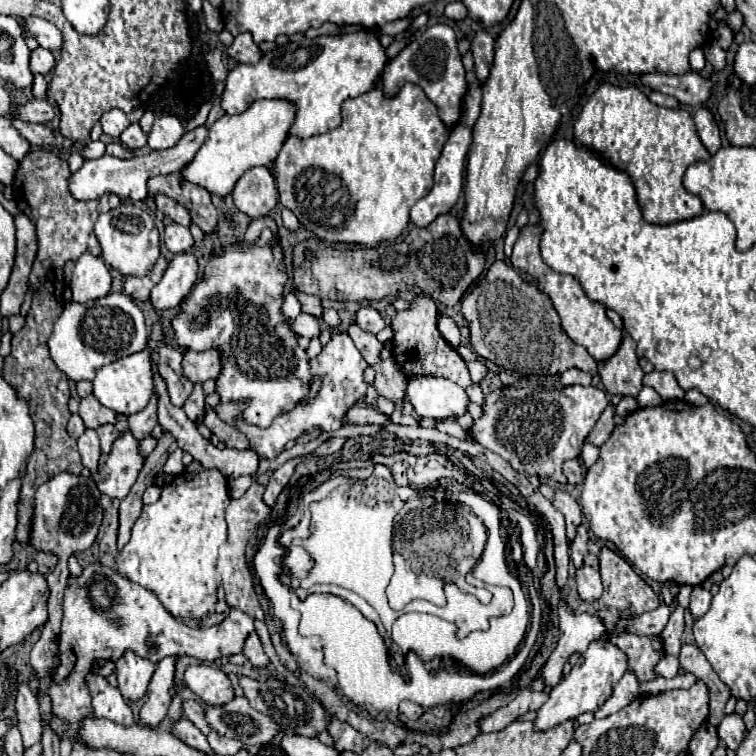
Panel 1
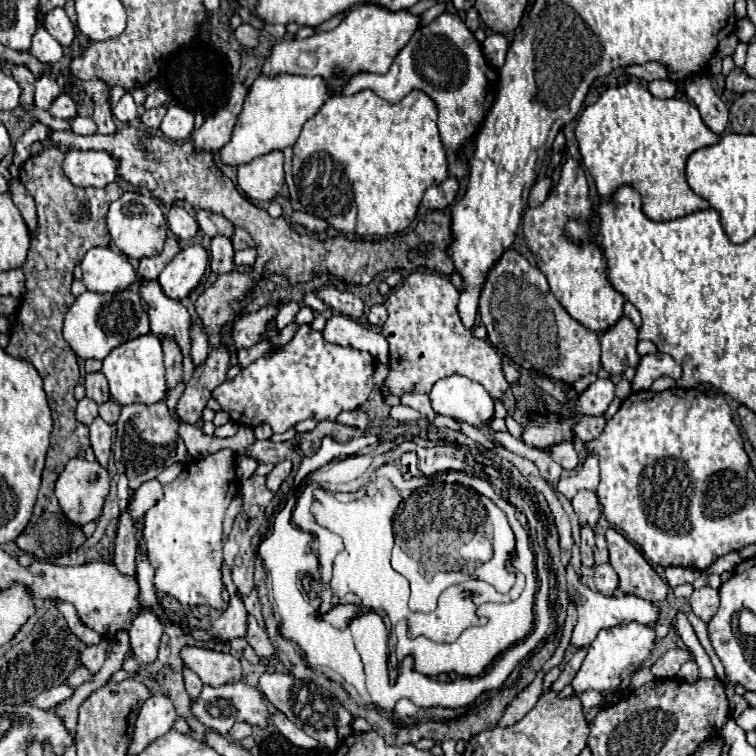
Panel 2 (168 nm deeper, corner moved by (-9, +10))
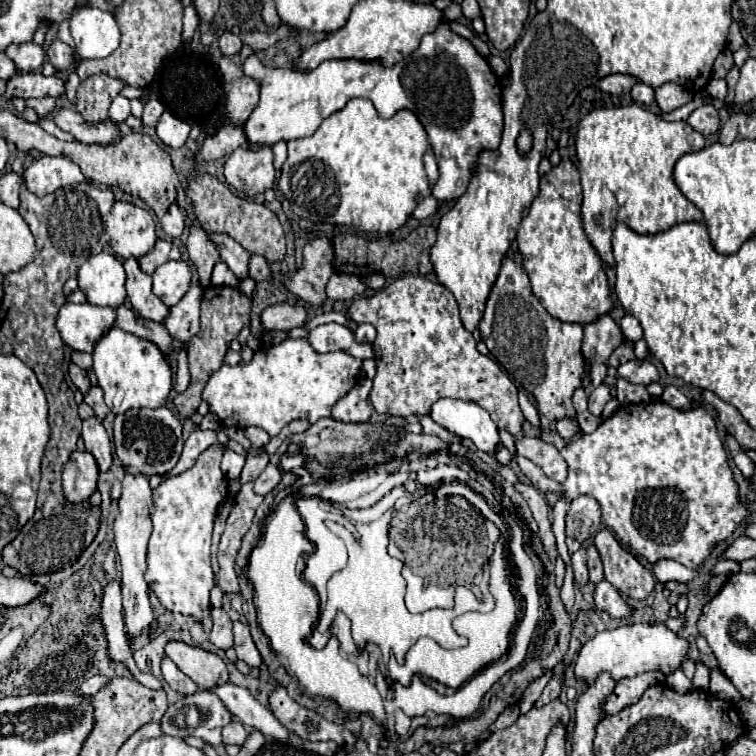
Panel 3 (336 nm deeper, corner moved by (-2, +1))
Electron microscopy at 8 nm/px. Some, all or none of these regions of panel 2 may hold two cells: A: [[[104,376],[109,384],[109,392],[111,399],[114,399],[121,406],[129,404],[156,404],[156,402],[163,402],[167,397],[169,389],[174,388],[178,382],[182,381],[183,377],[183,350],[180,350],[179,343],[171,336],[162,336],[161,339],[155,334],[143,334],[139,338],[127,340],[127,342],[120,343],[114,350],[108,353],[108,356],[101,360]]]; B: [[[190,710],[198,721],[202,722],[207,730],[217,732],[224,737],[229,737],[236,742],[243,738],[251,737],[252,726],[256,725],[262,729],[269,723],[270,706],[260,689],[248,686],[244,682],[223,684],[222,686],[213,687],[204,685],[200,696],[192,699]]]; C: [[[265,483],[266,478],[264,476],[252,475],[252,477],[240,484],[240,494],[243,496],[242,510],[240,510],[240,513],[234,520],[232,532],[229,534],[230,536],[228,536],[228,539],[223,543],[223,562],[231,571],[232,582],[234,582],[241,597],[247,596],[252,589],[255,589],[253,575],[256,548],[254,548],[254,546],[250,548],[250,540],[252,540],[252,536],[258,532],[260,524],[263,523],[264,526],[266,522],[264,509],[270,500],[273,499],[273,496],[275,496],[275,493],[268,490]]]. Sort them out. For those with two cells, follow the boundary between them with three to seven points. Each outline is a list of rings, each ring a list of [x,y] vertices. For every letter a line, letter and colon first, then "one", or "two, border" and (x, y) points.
A: two, border (161, 339), (160, 348), (165, 368), (166, 385), (169, 388)
B: two, border (252, 725), (247, 721), (237, 721), (228, 730), (229, 736)
C: one

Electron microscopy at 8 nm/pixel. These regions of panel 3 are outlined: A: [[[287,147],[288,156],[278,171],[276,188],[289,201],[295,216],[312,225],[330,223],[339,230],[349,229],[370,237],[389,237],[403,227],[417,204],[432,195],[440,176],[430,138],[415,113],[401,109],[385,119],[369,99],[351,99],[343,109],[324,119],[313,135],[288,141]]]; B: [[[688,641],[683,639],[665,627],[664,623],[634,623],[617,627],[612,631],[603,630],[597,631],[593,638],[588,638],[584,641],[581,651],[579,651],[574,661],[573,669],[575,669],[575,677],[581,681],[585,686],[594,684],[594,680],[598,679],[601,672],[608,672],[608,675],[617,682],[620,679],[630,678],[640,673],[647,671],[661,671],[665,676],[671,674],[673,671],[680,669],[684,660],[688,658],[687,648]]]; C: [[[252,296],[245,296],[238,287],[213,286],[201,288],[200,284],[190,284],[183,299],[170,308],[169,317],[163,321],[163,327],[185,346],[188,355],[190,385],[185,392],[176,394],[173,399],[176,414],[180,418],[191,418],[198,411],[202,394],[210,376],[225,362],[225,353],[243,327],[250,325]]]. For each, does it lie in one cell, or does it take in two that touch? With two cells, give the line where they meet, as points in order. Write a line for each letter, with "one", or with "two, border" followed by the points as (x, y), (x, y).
A: one
B: one
C: two, border (203, 288), (199, 306), (199, 330), (185, 347)

